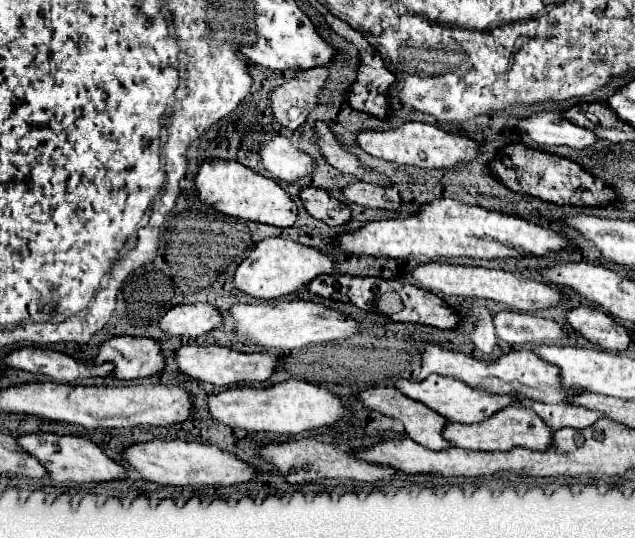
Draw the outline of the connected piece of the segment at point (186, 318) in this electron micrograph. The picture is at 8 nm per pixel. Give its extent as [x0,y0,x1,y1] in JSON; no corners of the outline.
[161,305,223,337]

